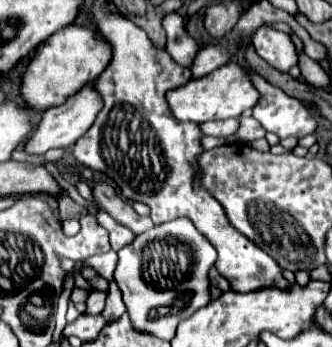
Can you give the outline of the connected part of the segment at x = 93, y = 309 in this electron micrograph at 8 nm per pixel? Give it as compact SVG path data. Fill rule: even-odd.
M93 289L89 293L89 297L87 297L87 311L85 313L89 313L89 315L101 315L101 311L105 307L105 297L107 297L105 291Z

